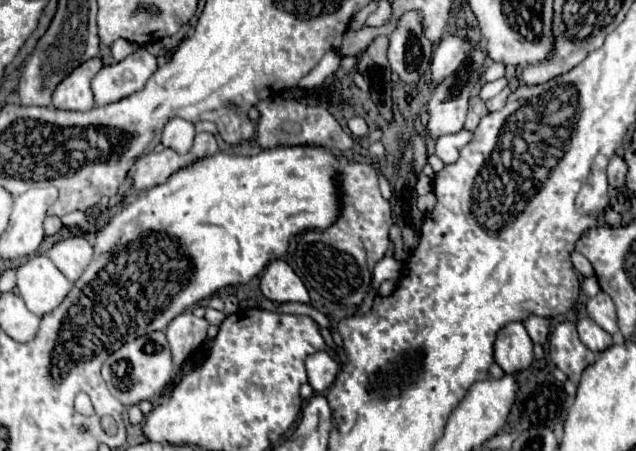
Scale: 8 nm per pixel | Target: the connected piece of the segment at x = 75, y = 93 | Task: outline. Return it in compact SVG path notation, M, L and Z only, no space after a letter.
M93 57L79 65L69 77L65 77L55 93L53 93L53 107L57 109L71 109L71 111L89 111L95 107L91 79L101 71L103 61Z

